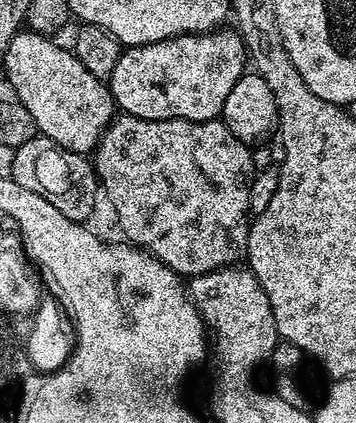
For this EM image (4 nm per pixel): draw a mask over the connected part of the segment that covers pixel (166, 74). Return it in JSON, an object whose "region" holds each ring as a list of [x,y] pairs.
{"region":[[[224,26],[211,32],[125,47],[110,77],[110,91],[117,109],[129,116],[147,120],[214,120],[223,113],[234,82],[245,72],[244,41],[239,32]]]}

